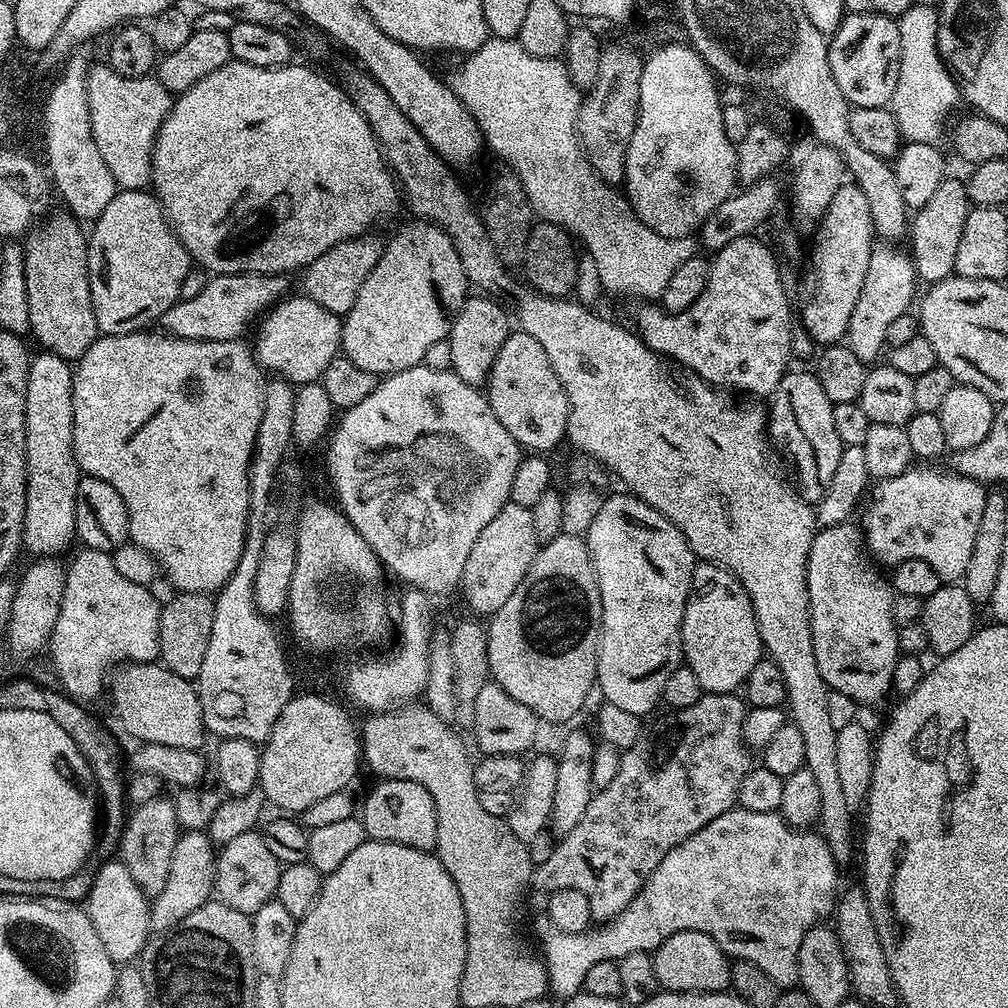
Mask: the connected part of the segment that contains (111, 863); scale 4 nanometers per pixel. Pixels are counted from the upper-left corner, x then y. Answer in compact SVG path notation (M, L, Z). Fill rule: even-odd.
M113 858L96 868L92 889L86 897L86 911L94 930L98 930L98 938L102 938L102 946L106 946L106 954L117 966L135 961L144 951L152 932L150 900L119 859Z

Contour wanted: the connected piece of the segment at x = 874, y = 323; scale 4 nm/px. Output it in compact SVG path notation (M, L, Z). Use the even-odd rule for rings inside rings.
M892 242L873 243L870 266L866 266L866 279L862 282L862 294L858 294L858 302L854 302L854 314L850 314L846 346L865 362L879 361L876 360L879 356L881 359L889 327L913 307L918 296L918 277L911 255L907 251L899 252L896 248L899 247Z

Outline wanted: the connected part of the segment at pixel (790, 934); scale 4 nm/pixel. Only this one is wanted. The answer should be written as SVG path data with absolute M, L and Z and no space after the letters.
M734 806L729 812L724 812L718 818L714 818L714 822L710 822L698 830L698 834L694 834L690 838L686 838L678 846L674 846L674 850L670 850L670 854L666 854L666 858L662 858L662 862L658 862L658 866L648 875L648 881L642 886L642 890L630 902L630 906L626 906L626 910L615 913L611 917L609 924L604 924L601 928L597 926L589 927L586 932L578 934L566 934L560 932L556 926L551 924L547 918L540 918L536 924L536 936L540 939L538 943L539 951L544 958L544 965L548 971L548 987L551 995L559 998L567 998L576 995L584 987L584 979L586 978L586 970L592 969L597 962L606 962L614 960L619 962L622 958L626 958L626 954L638 954L639 952L653 953L658 946L662 946L662 942L666 942L666 938L670 938L679 932L686 930L694 930L706 934L710 938L714 938L714 942L718 942L718 946L733 961L745 960L746 963L753 963L758 966L763 973L768 974L770 978L779 985L781 989L791 989L799 978L799 950L801 949L802 940L808 931L816 925L823 925L828 916L833 915L837 905L838 893L841 891L840 872L834 854L831 853L828 840L820 837L816 830L801 830L793 828L781 816L780 812L767 812L766 814L758 814L754 810L746 810L739 806Z

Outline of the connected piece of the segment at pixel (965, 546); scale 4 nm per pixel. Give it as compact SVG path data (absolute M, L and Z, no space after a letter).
M910 466L894 478L879 481L871 489L870 499L867 501L868 509L867 504L863 509L865 512L862 535L867 551L881 565L895 566L910 558L922 558L922 562L934 566L934 574L938 574L941 581L960 582L964 579L966 565L970 562L970 554L974 550L974 537L978 534L978 526L982 522L982 510L986 506L988 492L979 480L960 476L955 470L943 472L936 467L940 466Z

